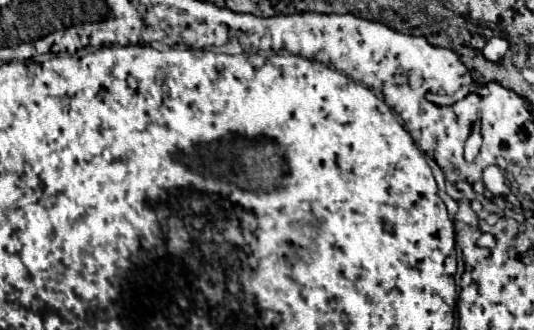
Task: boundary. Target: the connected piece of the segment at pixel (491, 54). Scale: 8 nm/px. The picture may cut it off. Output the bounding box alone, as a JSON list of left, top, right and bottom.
[483,37,509,61]

